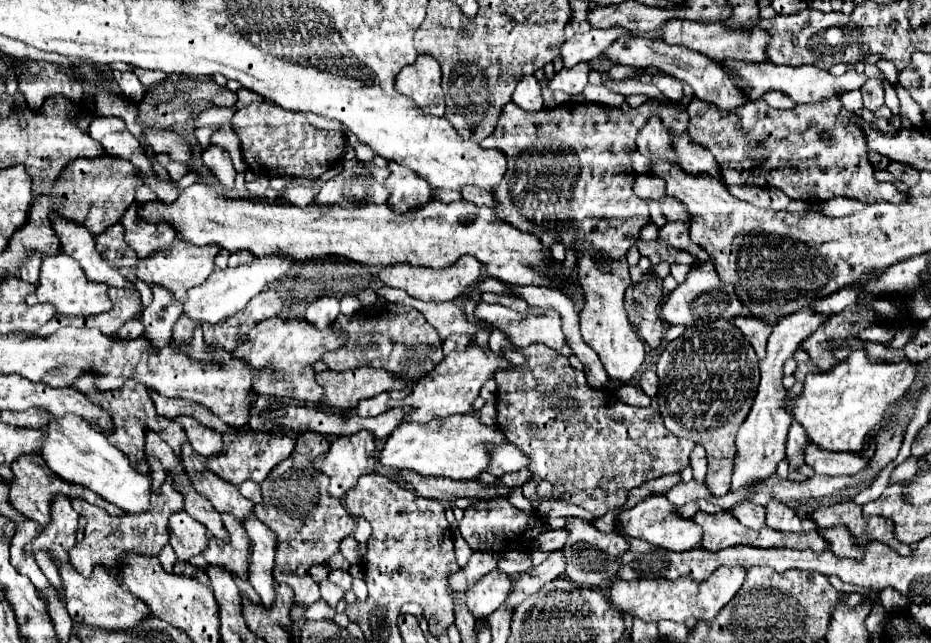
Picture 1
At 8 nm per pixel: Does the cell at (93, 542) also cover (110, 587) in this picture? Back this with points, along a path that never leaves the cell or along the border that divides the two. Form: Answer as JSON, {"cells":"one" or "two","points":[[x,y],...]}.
{"cells":"two","points":[[69,561],[85,577],[90,575],[93,567],[99,563],[106,566],[108,570],[114,571]]}

